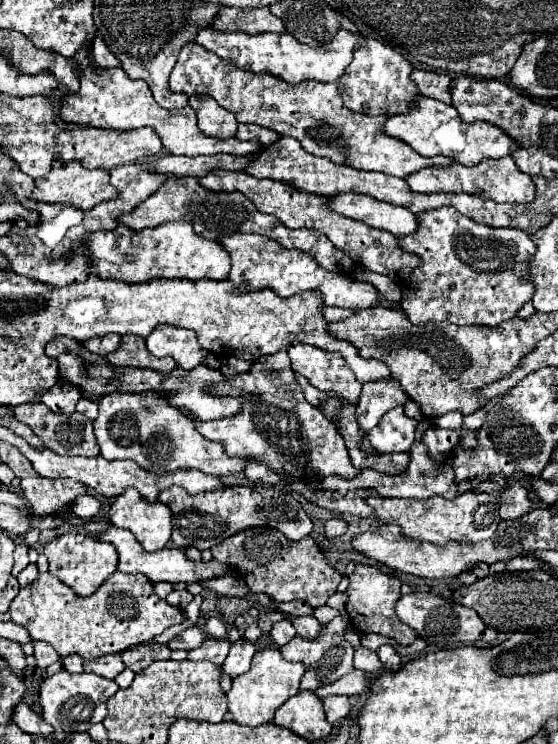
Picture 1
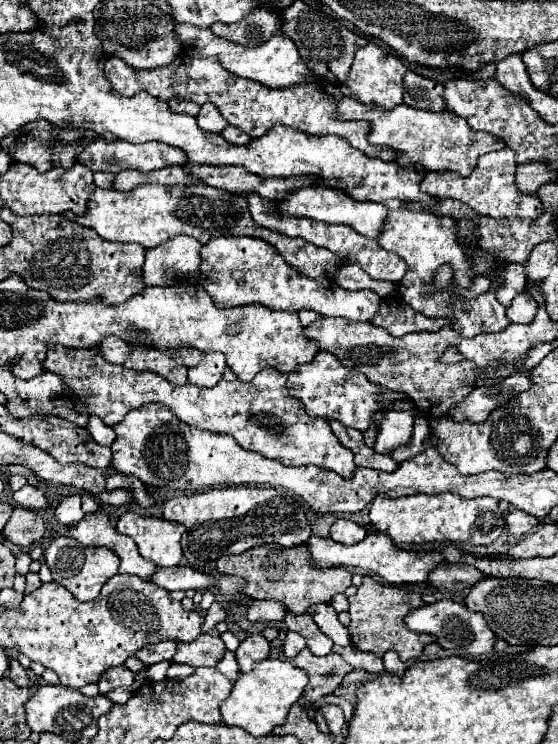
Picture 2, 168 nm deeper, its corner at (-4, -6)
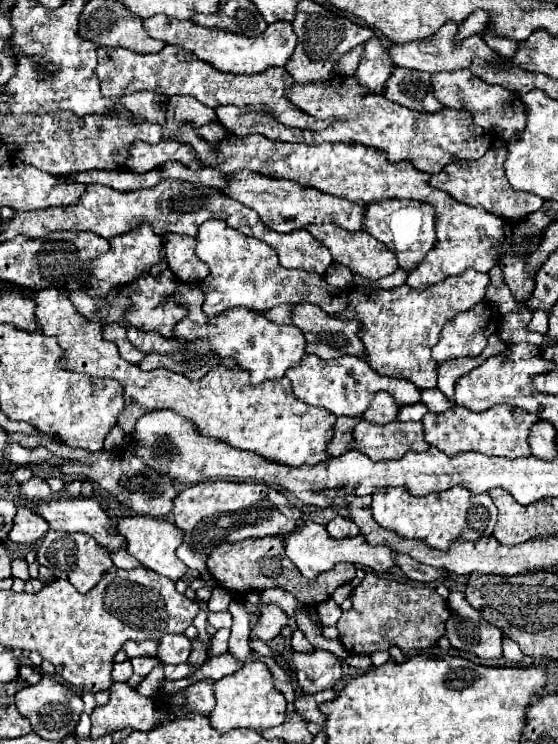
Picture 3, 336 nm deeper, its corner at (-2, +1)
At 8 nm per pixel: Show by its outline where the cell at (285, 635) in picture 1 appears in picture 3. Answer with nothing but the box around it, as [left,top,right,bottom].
[292,629,316,653]

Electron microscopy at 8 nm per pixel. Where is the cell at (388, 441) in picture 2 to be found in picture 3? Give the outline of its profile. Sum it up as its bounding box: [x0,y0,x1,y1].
[398,401,428,421]

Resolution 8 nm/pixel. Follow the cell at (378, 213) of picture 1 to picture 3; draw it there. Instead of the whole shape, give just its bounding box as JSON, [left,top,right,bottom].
[222,169,364,233]

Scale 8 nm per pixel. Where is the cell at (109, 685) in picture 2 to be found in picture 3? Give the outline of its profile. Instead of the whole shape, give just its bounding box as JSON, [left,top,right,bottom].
[112,661,132,683]

